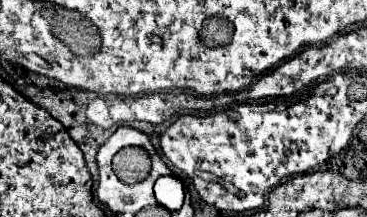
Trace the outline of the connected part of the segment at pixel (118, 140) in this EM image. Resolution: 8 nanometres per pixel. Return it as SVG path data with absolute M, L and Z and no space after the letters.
M118 127L116 133L98 149L98 155L96 155L96 163L98 163L98 169L102 169L102 173L110 173L110 161L112 157L124 147L124 145L144 145L144 149L150 153L150 159L154 161L154 145L150 143L148 135L138 131L138 129L132 129L132 127Z

